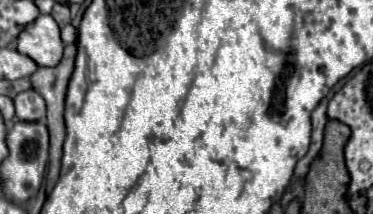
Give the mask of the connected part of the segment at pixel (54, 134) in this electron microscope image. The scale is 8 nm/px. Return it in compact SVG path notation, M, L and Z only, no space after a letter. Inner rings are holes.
M68 44L64 48L64 58L54 68L40 68L30 76L34 88L44 96L48 106L48 130L50 130L50 166L46 176L46 192L54 188L60 176L60 160L62 160L62 144L66 138L64 124L64 100L68 92L68 82L74 72L76 60L76 44Z

